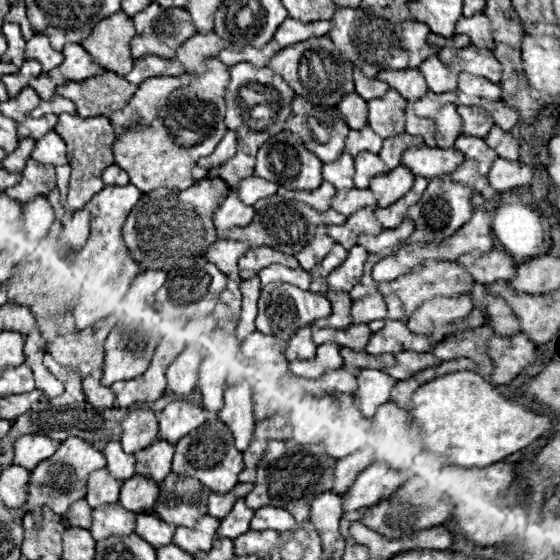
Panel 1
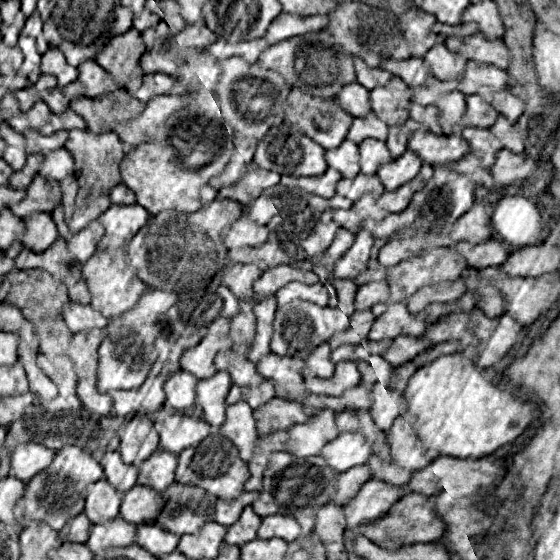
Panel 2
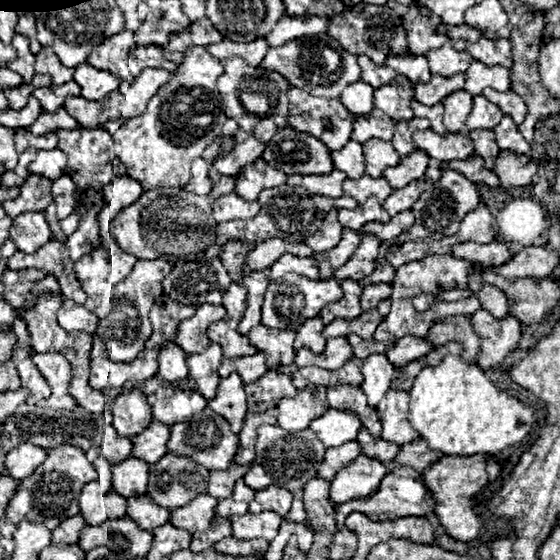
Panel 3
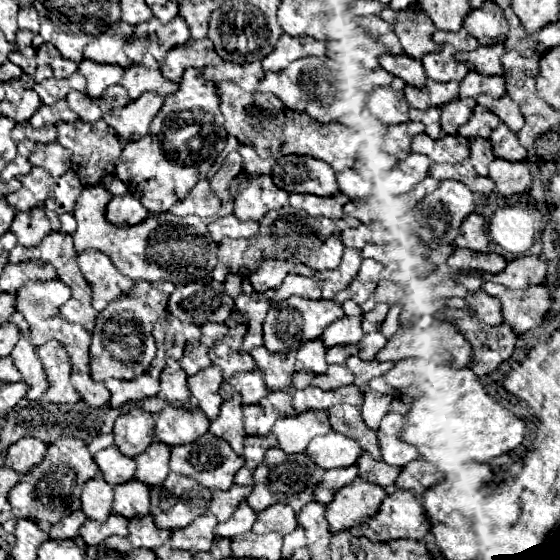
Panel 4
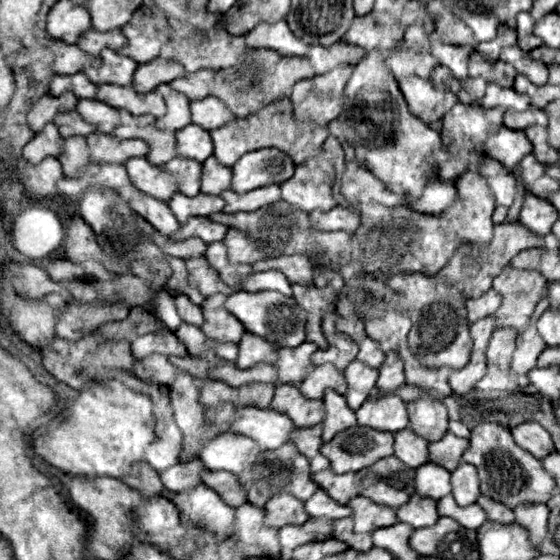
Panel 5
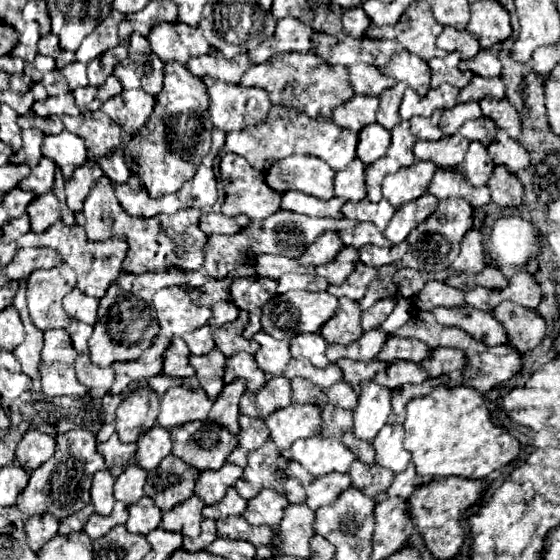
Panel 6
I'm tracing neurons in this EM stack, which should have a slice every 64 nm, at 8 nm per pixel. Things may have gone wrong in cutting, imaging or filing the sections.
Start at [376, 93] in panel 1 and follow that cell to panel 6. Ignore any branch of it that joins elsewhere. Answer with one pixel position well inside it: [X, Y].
[365, 80]

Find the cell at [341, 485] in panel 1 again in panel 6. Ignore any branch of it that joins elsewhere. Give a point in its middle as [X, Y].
[323, 493]

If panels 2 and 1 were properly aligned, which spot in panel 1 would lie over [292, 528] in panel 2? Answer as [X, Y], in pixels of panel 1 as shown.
[285, 519]

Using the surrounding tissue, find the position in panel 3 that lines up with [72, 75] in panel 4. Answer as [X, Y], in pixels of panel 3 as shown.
[70, 80]

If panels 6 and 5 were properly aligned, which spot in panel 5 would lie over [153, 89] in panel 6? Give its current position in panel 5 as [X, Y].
[402, 77]

